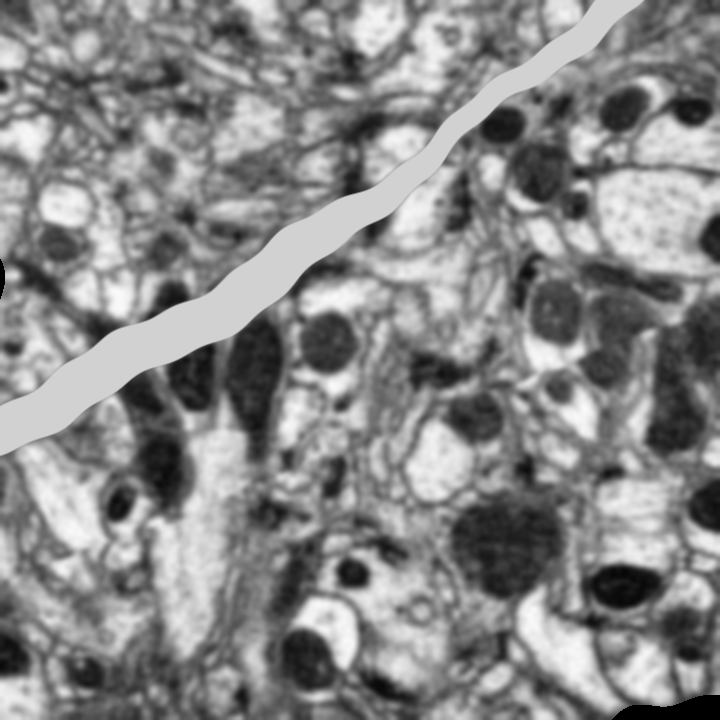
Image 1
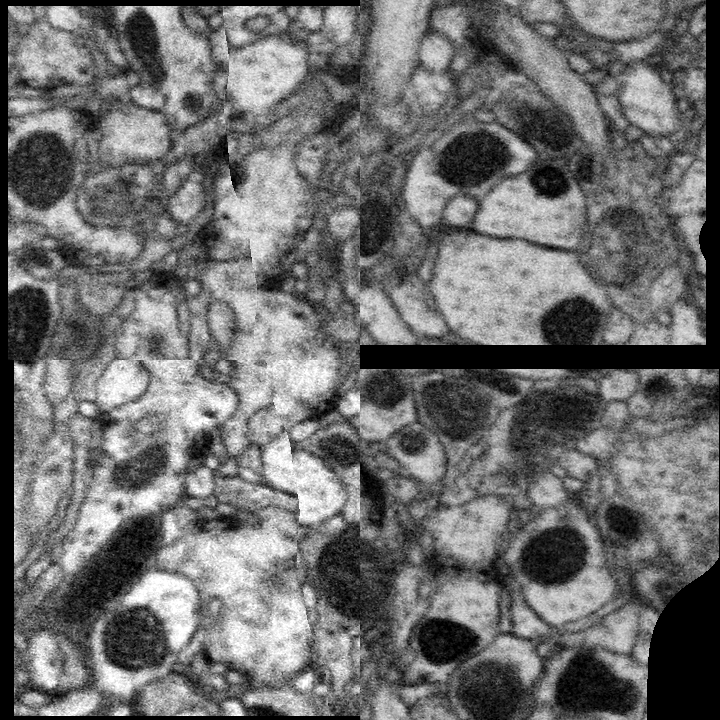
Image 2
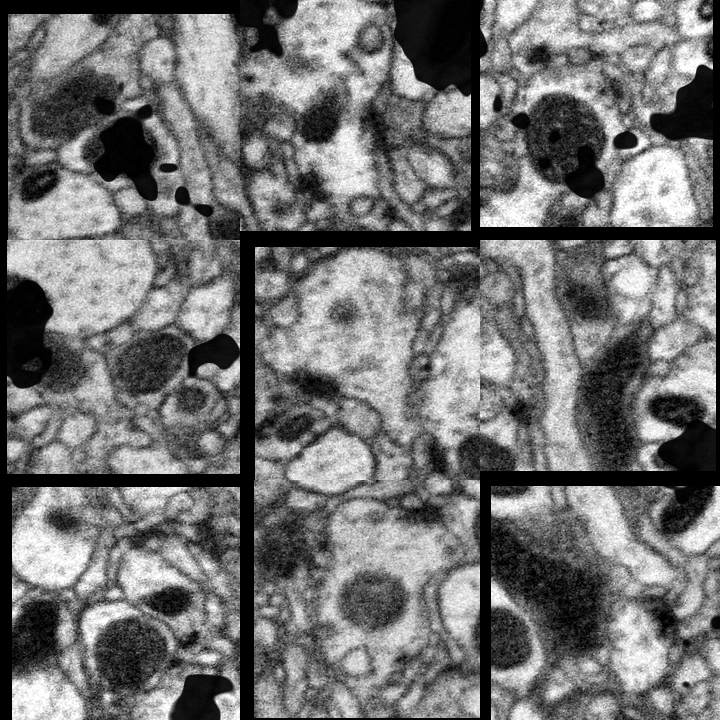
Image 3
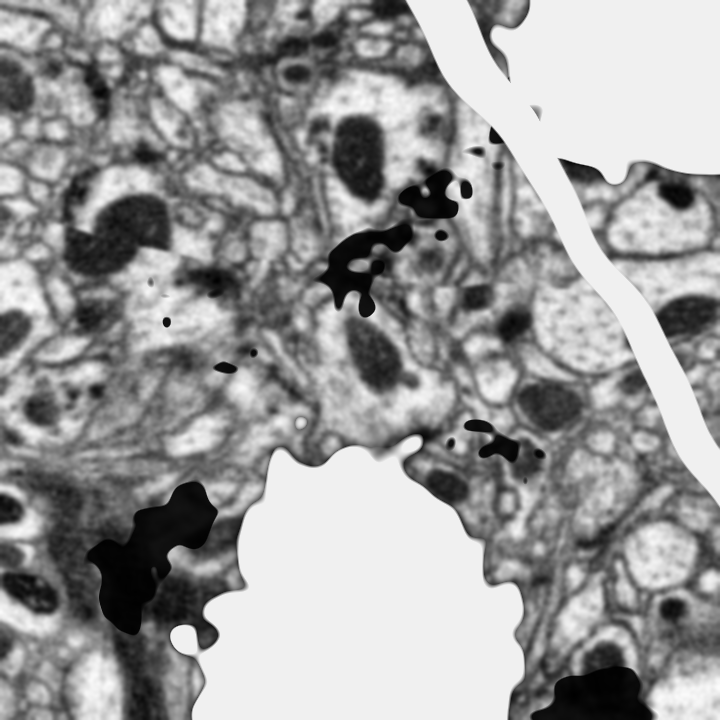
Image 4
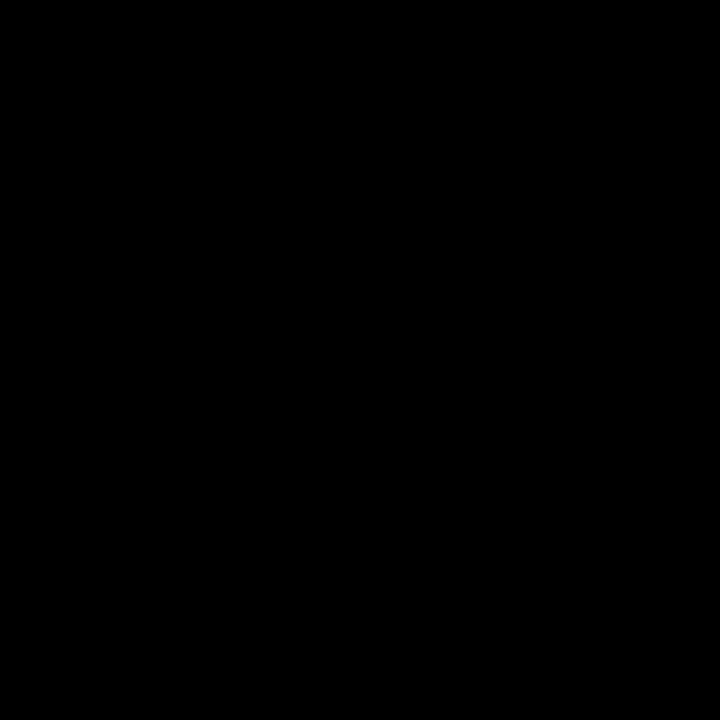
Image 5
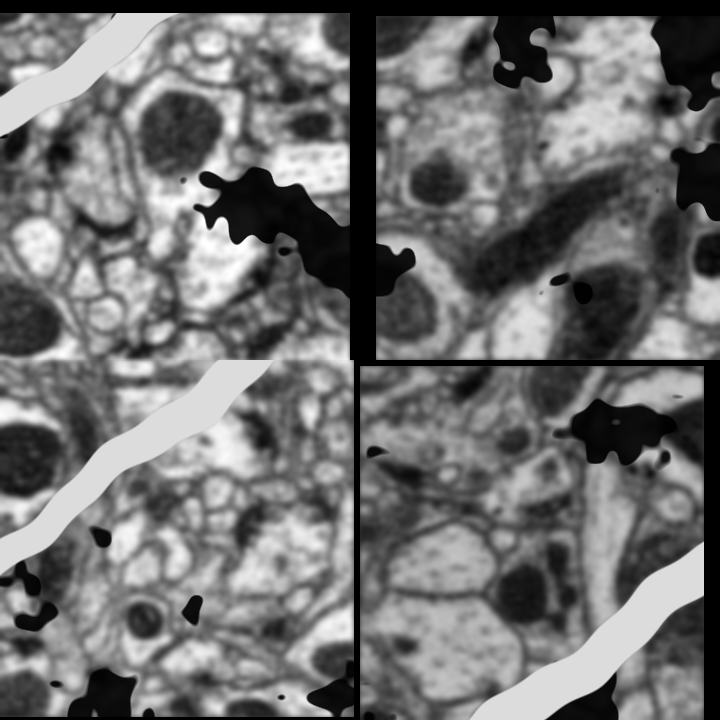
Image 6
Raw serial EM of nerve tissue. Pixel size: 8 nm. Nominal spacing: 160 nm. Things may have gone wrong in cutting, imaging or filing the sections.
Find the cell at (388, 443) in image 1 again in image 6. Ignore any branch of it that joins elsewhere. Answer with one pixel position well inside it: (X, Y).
(388, 97)

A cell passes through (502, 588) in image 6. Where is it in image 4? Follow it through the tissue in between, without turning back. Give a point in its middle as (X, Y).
(495, 293)

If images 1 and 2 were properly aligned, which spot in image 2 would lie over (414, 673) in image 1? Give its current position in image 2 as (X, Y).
(257, 648)

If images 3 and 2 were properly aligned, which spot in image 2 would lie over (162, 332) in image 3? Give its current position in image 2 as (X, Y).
(449, 383)

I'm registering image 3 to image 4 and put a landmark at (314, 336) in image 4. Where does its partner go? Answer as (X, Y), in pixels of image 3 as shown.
(411, 294)

